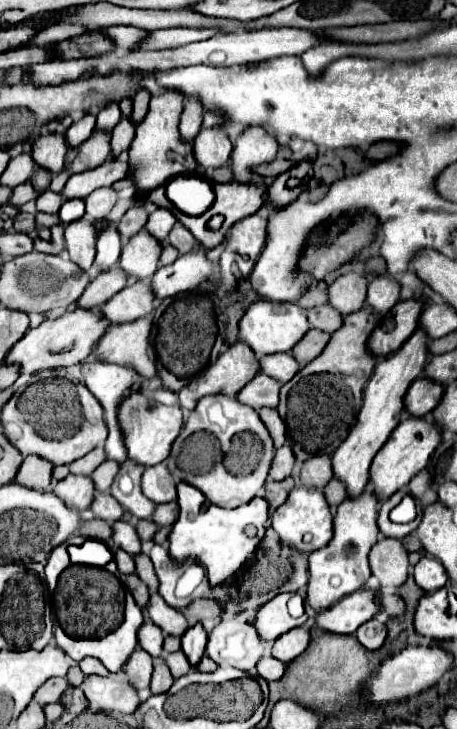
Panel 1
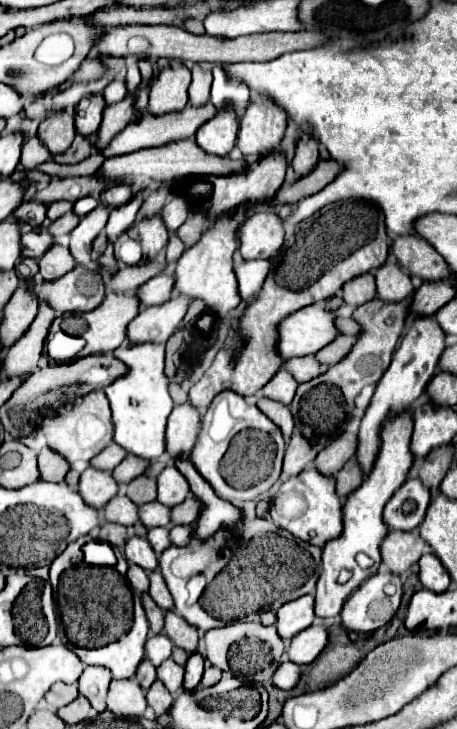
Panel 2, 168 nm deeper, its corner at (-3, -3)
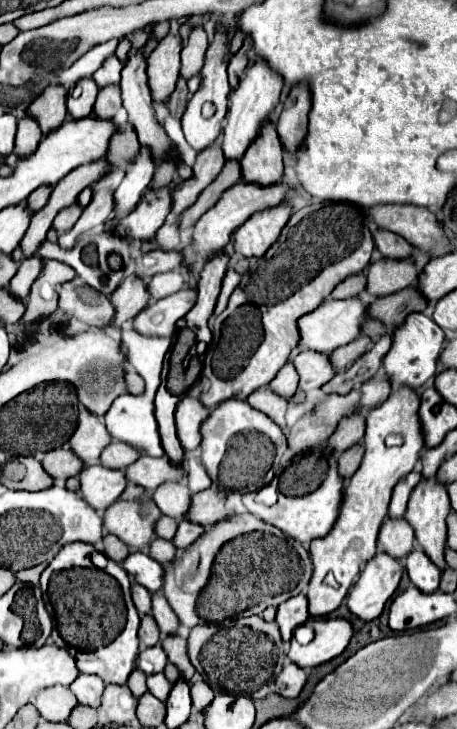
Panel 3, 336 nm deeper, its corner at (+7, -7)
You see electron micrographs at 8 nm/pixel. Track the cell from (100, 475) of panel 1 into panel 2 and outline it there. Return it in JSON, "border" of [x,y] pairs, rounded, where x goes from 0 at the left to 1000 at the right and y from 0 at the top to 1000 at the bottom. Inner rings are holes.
{"border":[[[280,624],[254,643],[249,643],[249,657],[258,657],[263,665],[276,665],[284,663],[289,657],[306,654],[319,649],[328,632],[319,630],[306,630],[306,627],[293,627],[293,624]]]}

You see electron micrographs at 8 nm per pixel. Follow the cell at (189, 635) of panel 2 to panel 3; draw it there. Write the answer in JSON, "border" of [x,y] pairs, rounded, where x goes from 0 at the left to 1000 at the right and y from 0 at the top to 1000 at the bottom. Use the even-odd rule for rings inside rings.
{"border":[[[368,871],[359,874],[354,879],[354,888],[372,904],[372,909],[381,909],[389,918],[394,918],[394,926],[416,934],[420,926],[425,926],[425,915],[411,904],[411,885],[407,885],[407,877],[398,871]]]}

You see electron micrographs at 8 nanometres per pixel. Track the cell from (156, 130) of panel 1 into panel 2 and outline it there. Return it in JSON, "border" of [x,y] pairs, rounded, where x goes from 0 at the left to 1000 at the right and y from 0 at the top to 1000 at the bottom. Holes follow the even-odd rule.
{"border":[[[385,86],[354,95],[328,119],[324,152],[333,158],[354,158],[398,150],[411,141],[411,117],[416,95],[407,89]]]}

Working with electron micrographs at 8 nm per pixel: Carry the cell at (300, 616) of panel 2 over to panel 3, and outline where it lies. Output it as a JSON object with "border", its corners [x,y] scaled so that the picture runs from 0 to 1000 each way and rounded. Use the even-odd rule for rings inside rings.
{"border":[[[648,816],[648,819],[630,822],[630,827],[617,827],[604,841],[604,855],[613,860],[617,877],[635,879],[639,866],[652,857],[665,857],[674,852],[674,846],[678,846],[674,844],[674,824],[665,816]]]}

